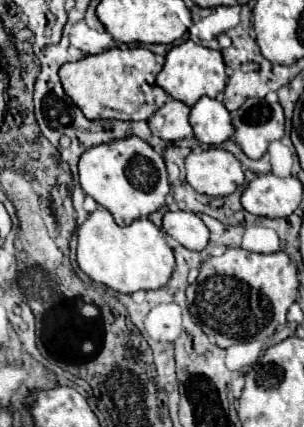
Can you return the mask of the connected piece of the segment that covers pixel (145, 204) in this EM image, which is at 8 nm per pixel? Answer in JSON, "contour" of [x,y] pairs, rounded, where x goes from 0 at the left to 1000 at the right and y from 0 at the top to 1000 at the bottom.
{"contour":[[[444,319],[293,347],[260,375],[260,426],[273,450],[352,487],[391,529],[418,529],[438,515],[523,492],[556,454],[536,370],[477,328]]]}

